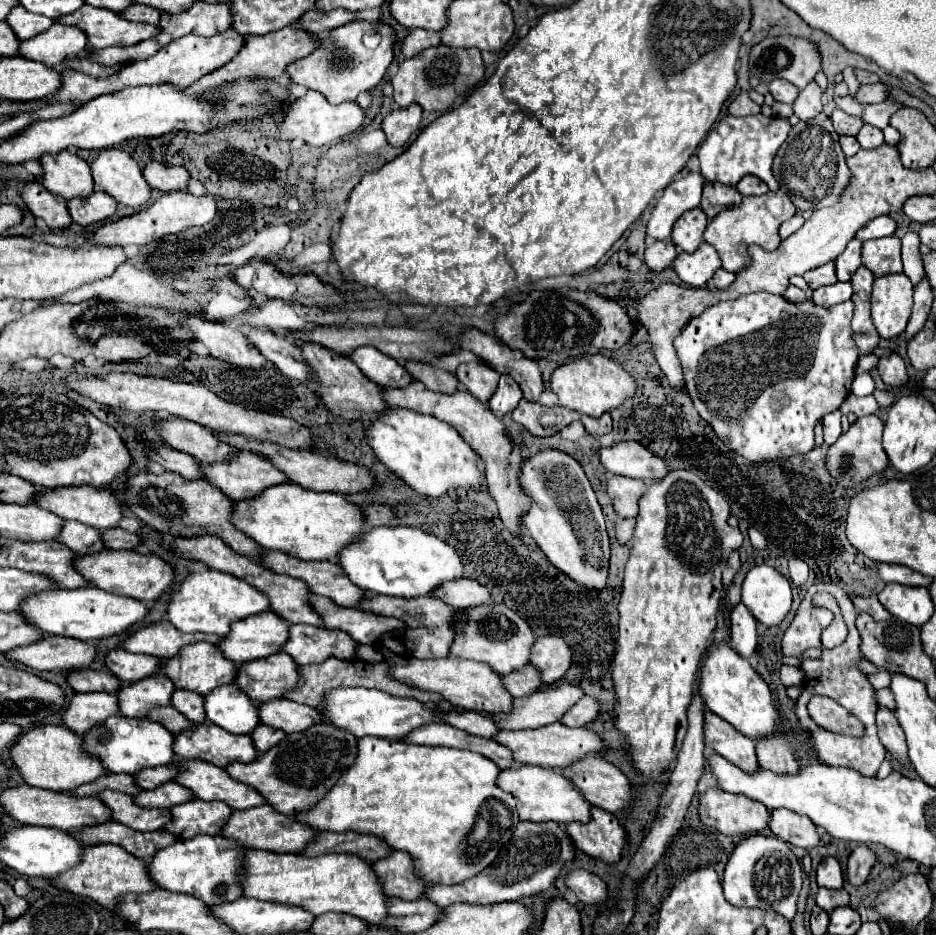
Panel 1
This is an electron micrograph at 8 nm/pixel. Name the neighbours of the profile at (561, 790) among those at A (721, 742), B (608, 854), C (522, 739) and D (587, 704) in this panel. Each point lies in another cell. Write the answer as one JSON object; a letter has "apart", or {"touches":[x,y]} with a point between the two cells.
{"A":"apart","B":{"touches":[581,821]},"C":{"touches":[539,765]},"D":"apart"}

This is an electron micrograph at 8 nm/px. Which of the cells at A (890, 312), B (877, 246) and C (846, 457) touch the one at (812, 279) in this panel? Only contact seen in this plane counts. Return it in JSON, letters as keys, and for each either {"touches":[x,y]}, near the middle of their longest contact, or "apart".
{"A":"apart","B":"apart","C":"apart"}

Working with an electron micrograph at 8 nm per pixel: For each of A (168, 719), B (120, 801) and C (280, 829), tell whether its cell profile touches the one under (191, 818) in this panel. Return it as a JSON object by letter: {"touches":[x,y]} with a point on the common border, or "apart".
{"A":"apart","B":{"touches":[169,818]},"C":{"touches":[225,822]}}

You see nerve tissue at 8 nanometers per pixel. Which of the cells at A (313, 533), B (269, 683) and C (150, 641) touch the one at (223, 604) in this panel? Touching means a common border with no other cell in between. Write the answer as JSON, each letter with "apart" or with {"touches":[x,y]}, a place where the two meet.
{"A":"apart","B":"apart","C":{"touches":[191,632]}}

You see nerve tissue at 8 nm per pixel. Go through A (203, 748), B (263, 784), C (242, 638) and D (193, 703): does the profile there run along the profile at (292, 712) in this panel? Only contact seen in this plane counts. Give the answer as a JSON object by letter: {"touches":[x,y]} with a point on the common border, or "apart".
{"A":"apart","B":{"touches":[304,729]},"C":"apart","D":"apart"}

